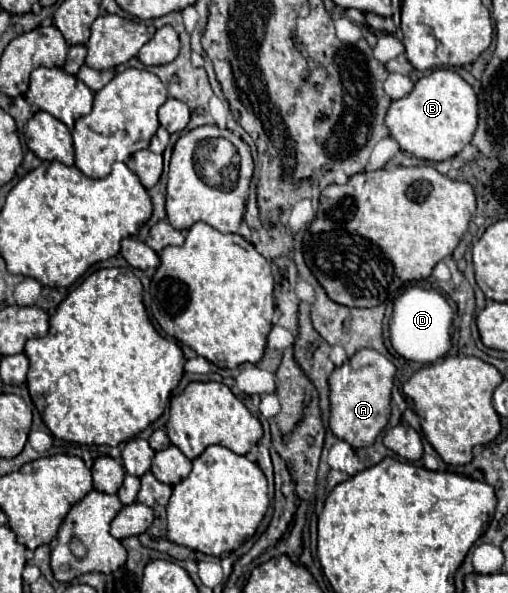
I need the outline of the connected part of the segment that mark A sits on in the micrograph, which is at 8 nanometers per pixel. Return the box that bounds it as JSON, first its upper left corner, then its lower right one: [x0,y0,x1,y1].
[330,349,396,449]

